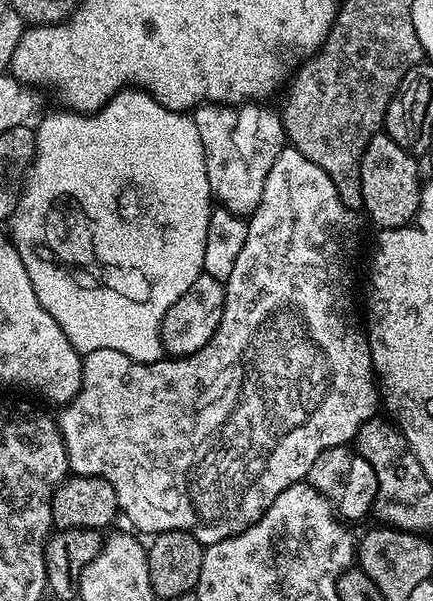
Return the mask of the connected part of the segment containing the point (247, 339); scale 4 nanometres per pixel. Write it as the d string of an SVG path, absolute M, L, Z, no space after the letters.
M282 148L279 156L275 156L275 164L271 164L259 204L248 215L247 240L243 240L243 248L235 259L235 268L231 268L231 276L224 279L225 307L211 340L207 340L207 344L193 354L165 356L160 362L136 362L131 360L131 356L123 356L123 352L115 352L111 348L99 348L84 355L79 392L60 407L56 424L63 436L70 471L74 475L86 474L107 479L111 488L115 488L120 513L129 517L130 524L134 526L130 527L134 531L156 536L168 530L185 530L194 534L204 547L235 536L258 522L283 488L291 488L291 484L308 479L311 464L315 464L319 452L352 443L361 425L370 422L378 413L379 383L371 360L369 335L362 315L361 318L357 315L357 302L353 299L357 249L361 246L361 222L357 217L358 211L343 204L331 176L327 176L319 164L311 164L303 152Z

